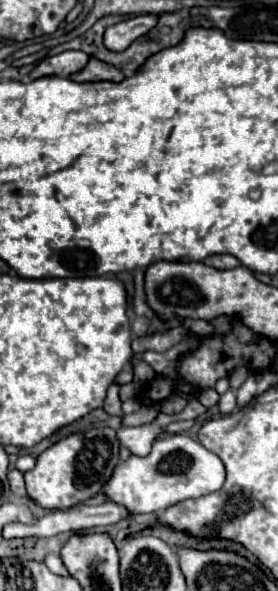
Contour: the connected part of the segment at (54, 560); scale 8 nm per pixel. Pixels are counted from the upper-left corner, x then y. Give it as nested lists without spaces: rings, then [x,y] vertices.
[[[49,553],[49,555],[45,557],[45,565],[47,565],[47,569],[49,569],[51,573],[55,573],[55,575],[69,575],[67,569],[65,569],[65,565],[61,563],[59,555],[55,555],[55,553]]]

